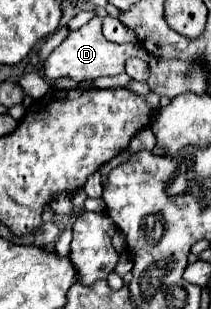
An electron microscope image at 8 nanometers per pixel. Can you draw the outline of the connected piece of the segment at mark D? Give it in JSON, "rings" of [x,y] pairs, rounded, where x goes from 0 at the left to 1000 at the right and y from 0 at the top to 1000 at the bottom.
{"rings":[[[441,55],[412,81],[393,81],[384,94],[327,107],[327,120],[270,152],[251,159],[251,172],[223,184],[213,197],[213,249],[232,262],[251,256],[346,256],[346,262],[393,262],[393,256],[460,256],[460,249],[536,249],[592,230],[592,197],[611,184],[659,184],[659,191],[706,191],[706,172],[659,146],[659,139],[526,139],[488,120],[479,107],[479,61]]]}

